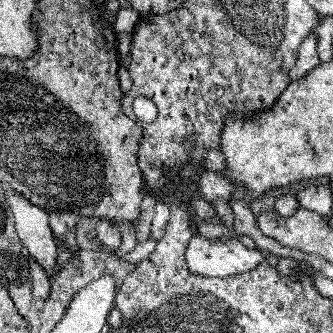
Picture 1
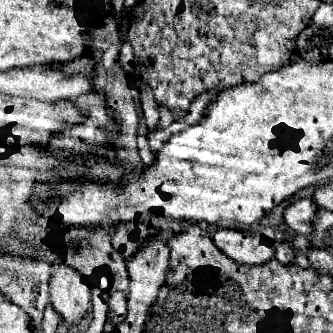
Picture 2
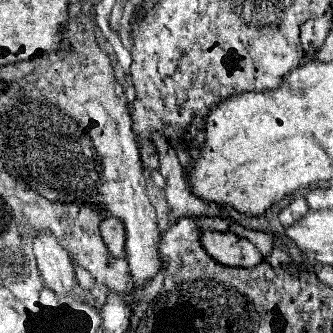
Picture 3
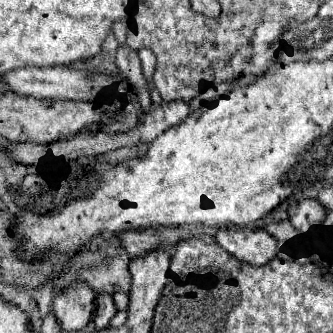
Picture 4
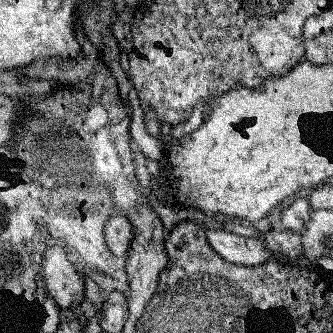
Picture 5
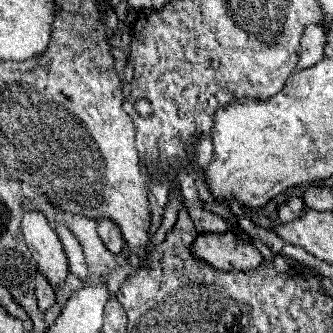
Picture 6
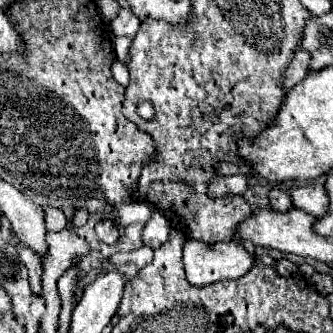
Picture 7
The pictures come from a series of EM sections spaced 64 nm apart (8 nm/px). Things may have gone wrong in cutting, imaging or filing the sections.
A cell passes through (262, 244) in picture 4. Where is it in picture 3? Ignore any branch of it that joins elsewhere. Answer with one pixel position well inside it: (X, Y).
(229, 250)

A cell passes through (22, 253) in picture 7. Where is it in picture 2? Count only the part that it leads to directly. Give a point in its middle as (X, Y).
(51, 320)

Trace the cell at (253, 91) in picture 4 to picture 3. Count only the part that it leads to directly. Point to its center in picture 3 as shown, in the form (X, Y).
(326, 116)

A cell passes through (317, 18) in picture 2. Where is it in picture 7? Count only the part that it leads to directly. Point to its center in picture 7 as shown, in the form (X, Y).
(298, 70)

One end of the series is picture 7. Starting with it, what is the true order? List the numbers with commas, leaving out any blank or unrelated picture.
7, 1, 6, 3, 5, 2, 4

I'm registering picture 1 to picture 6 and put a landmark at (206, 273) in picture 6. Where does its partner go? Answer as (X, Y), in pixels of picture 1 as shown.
(206, 273)

